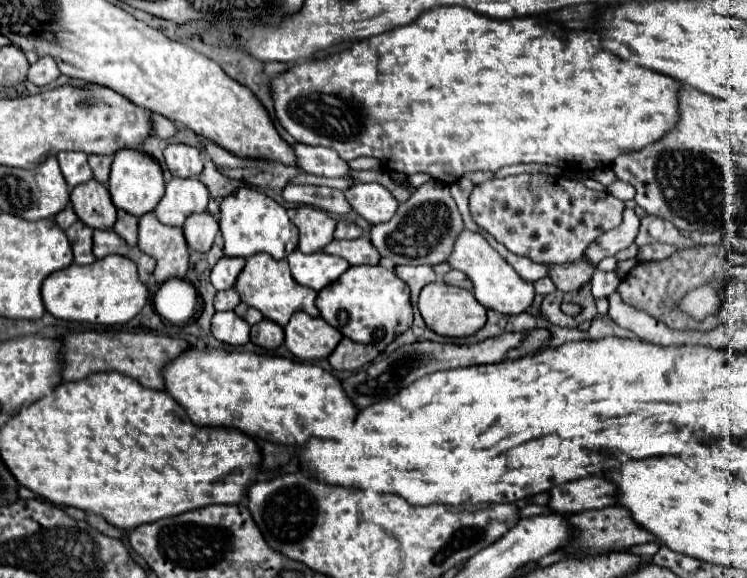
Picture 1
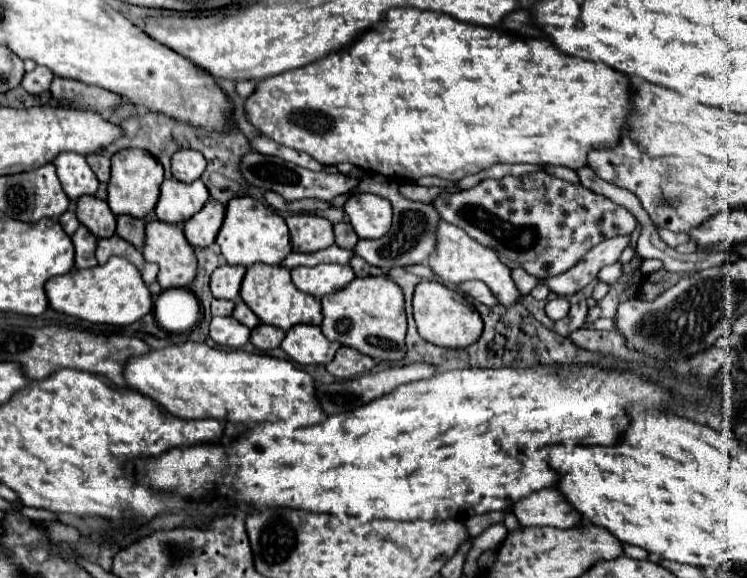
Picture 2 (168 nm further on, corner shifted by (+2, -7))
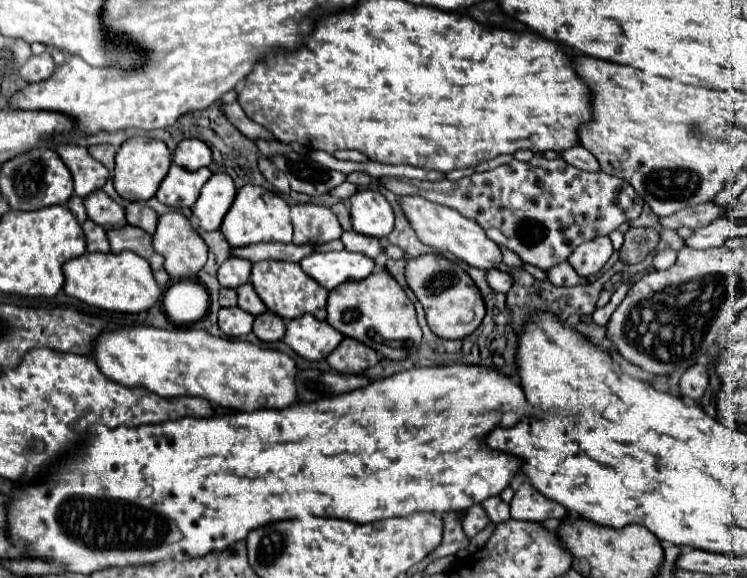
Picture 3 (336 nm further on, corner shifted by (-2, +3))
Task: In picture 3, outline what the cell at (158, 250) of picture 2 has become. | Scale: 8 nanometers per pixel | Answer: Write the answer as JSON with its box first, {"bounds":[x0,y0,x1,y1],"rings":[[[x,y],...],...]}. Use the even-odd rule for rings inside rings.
{"bounds":[153,212,207,280],"rings":[[[179,212],[159,216],[153,248],[157,254],[165,256],[165,270],[173,280],[195,280],[197,272],[207,262],[207,244]]]}

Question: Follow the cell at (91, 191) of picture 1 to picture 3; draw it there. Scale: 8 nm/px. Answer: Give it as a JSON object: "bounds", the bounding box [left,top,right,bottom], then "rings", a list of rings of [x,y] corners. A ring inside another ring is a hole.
{"bounds":[85,190,127,230],"rings":[[[97,190],[97,192],[89,194],[85,198],[85,208],[87,208],[87,216],[95,224],[103,226],[105,230],[121,228],[121,224],[123,226],[127,224],[125,210],[115,200],[111,200],[103,190]]]}

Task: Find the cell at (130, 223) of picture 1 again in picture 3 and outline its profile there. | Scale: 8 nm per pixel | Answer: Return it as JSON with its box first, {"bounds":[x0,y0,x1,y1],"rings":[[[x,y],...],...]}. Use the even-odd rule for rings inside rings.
{"bounds":[127,202,157,234],"rings":[[[133,202],[127,206],[127,222],[131,226],[139,226],[145,232],[153,234],[157,226],[157,214],[143,202]]]}

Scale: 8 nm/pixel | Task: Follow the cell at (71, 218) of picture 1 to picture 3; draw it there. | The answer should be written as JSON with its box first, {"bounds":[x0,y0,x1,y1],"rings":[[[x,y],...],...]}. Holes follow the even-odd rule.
{"bounds":[67,196,87,224],"rings":[[[71,196],[69,202],[67,202],[67,208],[75,214],[75,218],[83,224],[87,220],[87,214],[85,214],[85,206],[83,206],[83,198],[79,196]]]}

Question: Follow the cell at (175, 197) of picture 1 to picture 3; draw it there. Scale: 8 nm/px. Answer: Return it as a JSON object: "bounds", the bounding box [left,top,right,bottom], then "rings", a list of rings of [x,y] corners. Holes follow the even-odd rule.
{"bounds":[157,164,209,208],"rings":[[[173,164],[157,190],[157,200],[173,208],[191,208],[209,176],[209,168],[199,168],[191,172]]]}

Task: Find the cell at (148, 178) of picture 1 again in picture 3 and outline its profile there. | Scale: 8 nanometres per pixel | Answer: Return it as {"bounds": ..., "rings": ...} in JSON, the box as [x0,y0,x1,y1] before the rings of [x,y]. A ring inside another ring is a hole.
{"bounds":[113,136,171,202],"rings":[[[135,136],[121,144],[117,156],[115,156],[115,172],[113,172],[113,184],[121,198],[129,202],[145,202],[155,196],[161,180],[167,176],[171,166],[171,152],[165,146],[165,142],[147,138],[147,136]]]}

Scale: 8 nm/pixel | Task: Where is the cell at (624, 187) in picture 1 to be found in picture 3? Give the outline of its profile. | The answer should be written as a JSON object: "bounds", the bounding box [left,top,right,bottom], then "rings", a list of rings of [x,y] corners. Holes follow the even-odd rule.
{"bounds":[559,146,599,172],"rings":[[[571,146],[563,152],[559,152],[559,156],[567,164],[573,164],[575,168],[581,168],[581,170],[587,170],[587,172],[597,172],[599,170],[599,164],[597,164],[595,156],[591,152],[585,152],[585,148],[581,148],[581,146]]]}

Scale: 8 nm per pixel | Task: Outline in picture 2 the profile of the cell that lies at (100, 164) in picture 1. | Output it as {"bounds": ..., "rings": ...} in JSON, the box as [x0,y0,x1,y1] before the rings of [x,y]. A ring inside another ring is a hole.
{"bounds":[87,152,111,182],"rings":[[[99,152],[99,154],[89,154],[87,156],[87,162],[91,166],[91,170],[95,172],[97,180],[99,182],[107,182],[109,180],[109,166],[111,166],[111,160],[107,154]]]}

